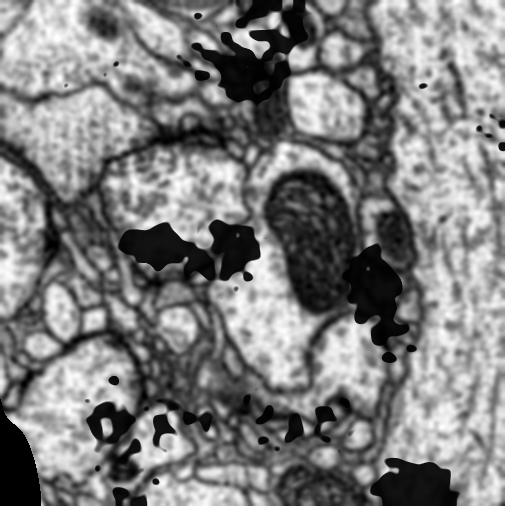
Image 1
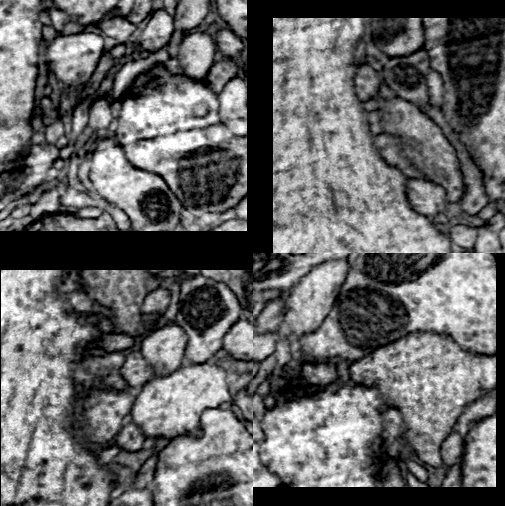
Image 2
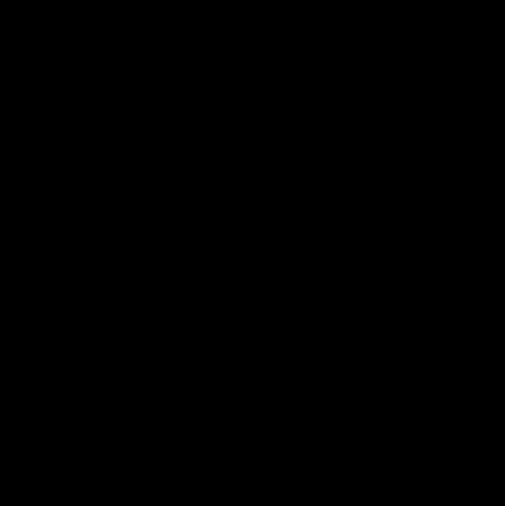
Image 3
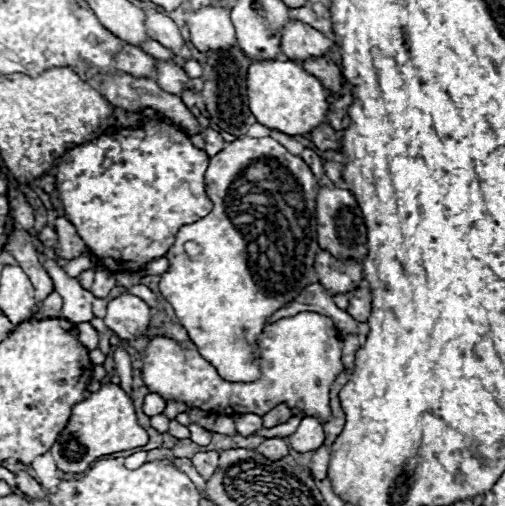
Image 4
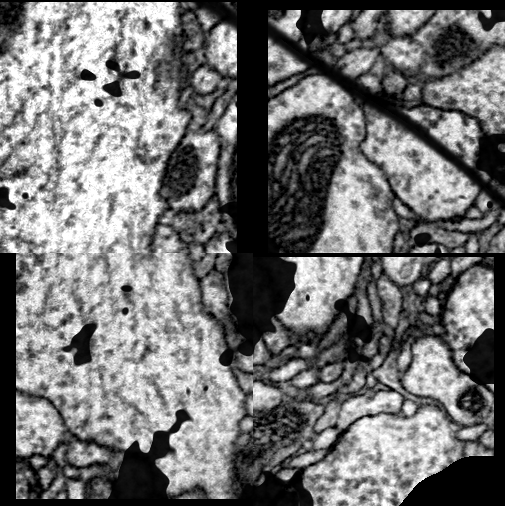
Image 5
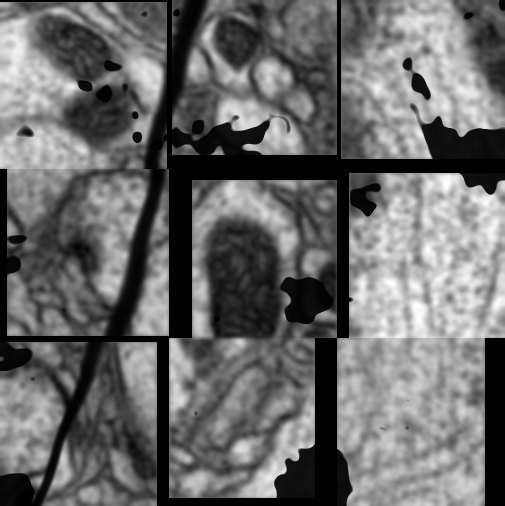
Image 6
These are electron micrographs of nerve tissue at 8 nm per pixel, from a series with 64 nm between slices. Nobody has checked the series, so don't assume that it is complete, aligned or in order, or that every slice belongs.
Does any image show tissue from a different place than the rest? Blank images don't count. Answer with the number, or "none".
none

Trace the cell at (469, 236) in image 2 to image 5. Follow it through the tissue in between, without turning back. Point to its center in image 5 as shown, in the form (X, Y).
(250, 383)

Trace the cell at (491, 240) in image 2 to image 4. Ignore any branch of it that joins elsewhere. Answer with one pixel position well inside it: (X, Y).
(275, 449)

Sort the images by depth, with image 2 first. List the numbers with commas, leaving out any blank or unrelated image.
2, 6, 5, 1, 4

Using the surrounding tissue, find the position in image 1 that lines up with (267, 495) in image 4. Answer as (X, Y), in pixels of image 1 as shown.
(320, 500)

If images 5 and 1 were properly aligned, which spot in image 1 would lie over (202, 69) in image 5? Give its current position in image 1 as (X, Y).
(377, 140)

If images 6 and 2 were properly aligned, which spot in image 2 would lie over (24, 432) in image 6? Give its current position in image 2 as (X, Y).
(162, 130)

